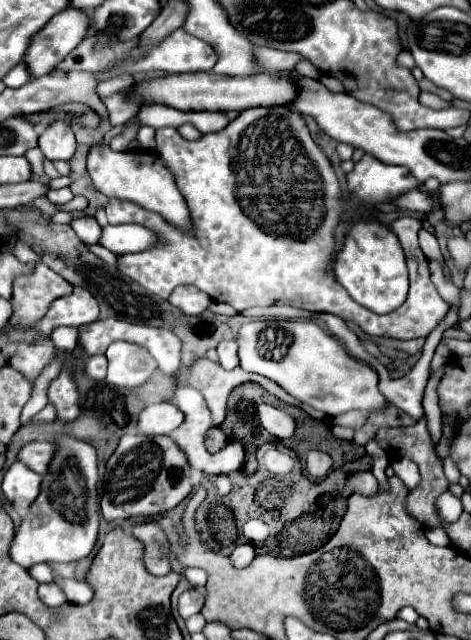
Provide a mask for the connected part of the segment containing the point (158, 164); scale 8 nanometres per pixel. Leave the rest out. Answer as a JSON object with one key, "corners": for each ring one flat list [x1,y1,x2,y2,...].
{"corners":[[93,146,87,156,87,170,93,180,95,190,101,192,103,196,127,200,147,212,155,212,155,214,163,216,165,222,169,222,171,226,175,226,181,232,193,230,189,208,185,204,185,198,181,196,181,192,175,186,175,176,165,166,165,162,161,160,161,156,157,152,145,150,145,148,135,148,129,152,127,150,113,152,111,148]]}

